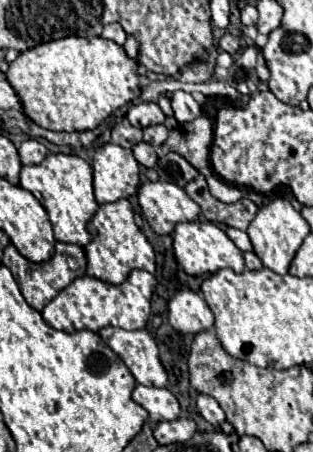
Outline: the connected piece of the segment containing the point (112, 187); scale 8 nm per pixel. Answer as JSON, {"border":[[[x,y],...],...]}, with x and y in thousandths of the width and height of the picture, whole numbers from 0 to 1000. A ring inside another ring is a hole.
{"border":[[[342,316],[297,347],[297,418],[310,449],[406,440],[438,427],[444,361],[387,321]]]}

